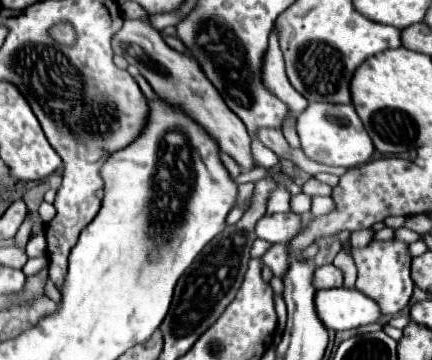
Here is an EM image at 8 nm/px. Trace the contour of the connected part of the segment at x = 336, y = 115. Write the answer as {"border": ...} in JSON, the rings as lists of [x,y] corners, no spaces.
{"border":[[[316,102],[310,104],[300,116],[298,116],[298,136],[302,142],[304,154],[320,164],[328,166],[344,166],[354,168],[364,162],[368,162],[374,154],[374,144],[364,130],[356,110],[352,104],[324,104]]]}

